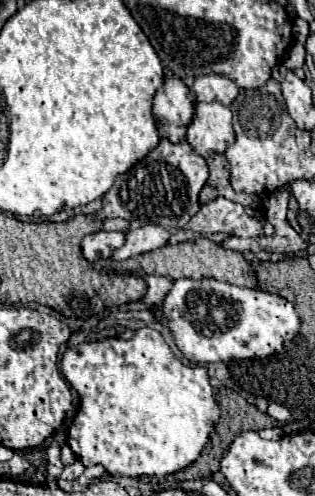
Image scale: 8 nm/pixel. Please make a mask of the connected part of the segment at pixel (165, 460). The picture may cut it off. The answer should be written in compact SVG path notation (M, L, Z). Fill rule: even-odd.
M153 328L137 330L131 340L107 338L67 348L61 372L81 398L67 444L85 466L103 464L115 478L165 476L191 466L219 420L207 370L183 364Z

